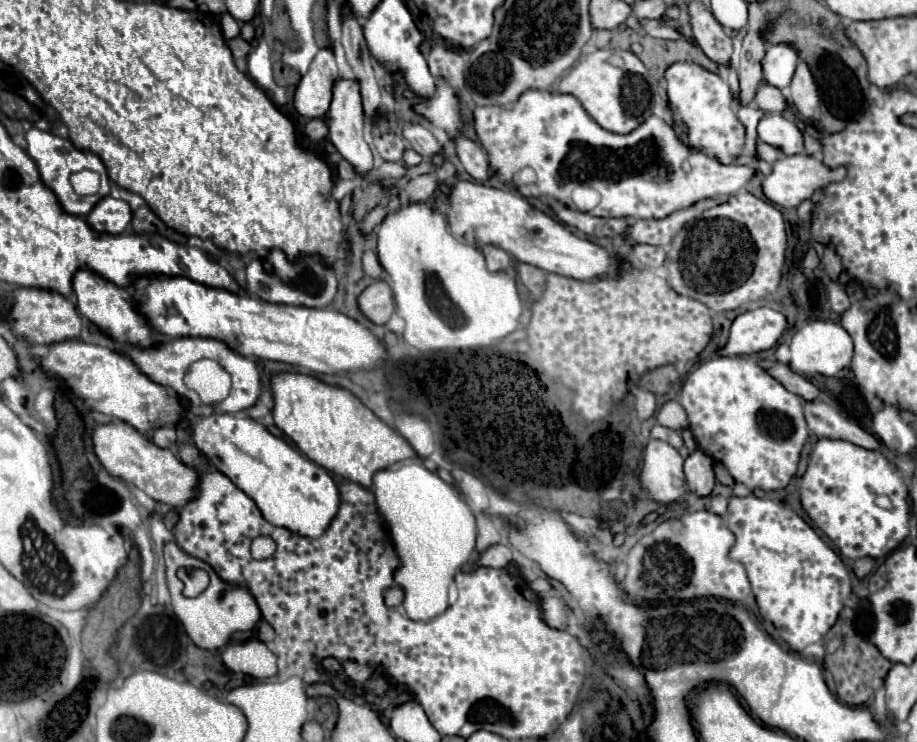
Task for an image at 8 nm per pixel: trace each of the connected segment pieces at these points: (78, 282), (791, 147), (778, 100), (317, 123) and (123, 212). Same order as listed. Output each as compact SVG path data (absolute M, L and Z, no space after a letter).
M80 268L72 278L72 290L76 294L76 308L86 320L90 320L94 326L98 326L108 338L114 342L130 342L136 346L152 346L156 340L150 336L148 322L140 318L140 312L136 310L134 298L126 292L126 288L116 286L114 282L102 278L100 274Z
M764 114L758 122L758 140L774 146L786 156L804 152L804 136L794 122L780 114Z
M768 84L758 86L754 100L762 112L782 112L784 108L788 108L784 94L780 90L776 90L774 86L768 86Z
M310 120L304 128L304 136L312 142L318 142L318 140L324 140L328 136L328 126L324 120Z
M112 196L102 198L86 216L86 222L96 232L120 234L132 220L132 210L124 200L116 200Z

